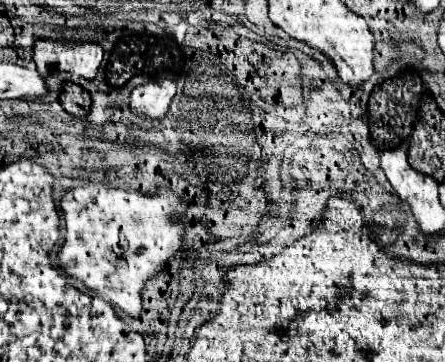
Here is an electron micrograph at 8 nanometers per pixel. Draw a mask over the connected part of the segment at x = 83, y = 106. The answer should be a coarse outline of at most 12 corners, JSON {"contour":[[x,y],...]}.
{"contour":[[66,81],[60,105],[74,117],[90,109],[90,93]]}

